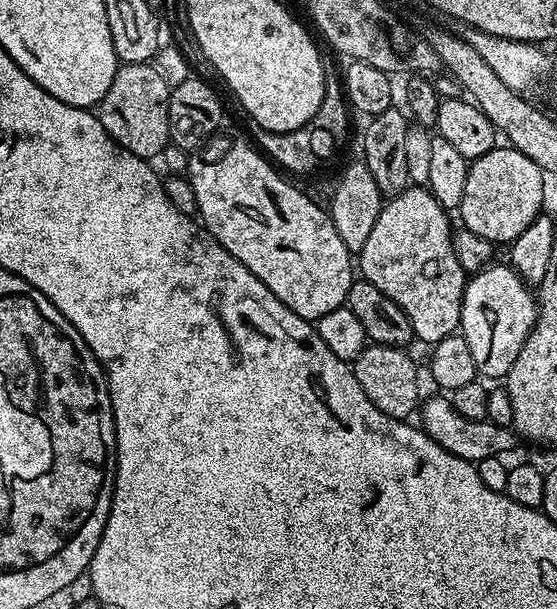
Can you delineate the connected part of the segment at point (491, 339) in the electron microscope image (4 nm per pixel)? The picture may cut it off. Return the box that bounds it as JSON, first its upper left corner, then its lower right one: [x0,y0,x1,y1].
[459,264,537,380]

